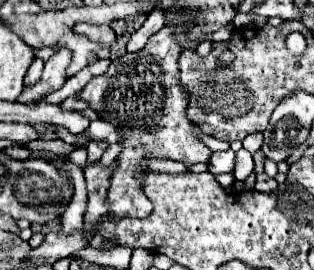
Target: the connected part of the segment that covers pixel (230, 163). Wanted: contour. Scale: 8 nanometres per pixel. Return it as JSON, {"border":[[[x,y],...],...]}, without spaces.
{"border":[[[232,149],[222,151],[222,153],[212,153],[212,159],[208,161],[208,171],[214,173],[214,175],[232,173],[234,171],[234,161],[236,161],[236,153]]]}

